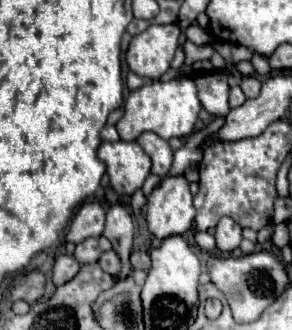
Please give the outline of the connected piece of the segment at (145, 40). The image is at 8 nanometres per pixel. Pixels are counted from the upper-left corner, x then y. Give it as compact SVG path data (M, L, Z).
M154 24L152 28L132 38L126 50L128 68L142 78L158 80L170 68L170 62L178 48L178 38L180 38L178 24L166 26Z

